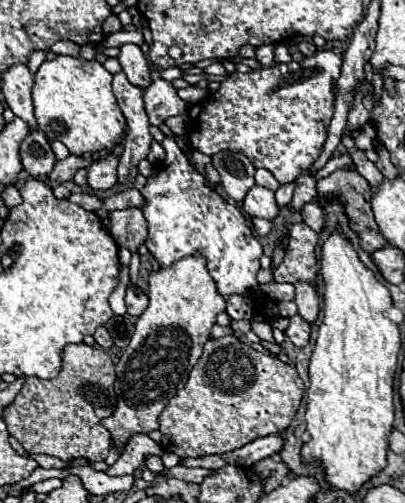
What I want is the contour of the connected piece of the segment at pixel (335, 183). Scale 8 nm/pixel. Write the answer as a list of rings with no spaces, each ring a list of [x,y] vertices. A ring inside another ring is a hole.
[[[341,169],[325,179],[319,179],[317,193],[319,193],[319,201],[323,201],[323,197],[327,195],[335,195],[343,199],[351,227],[359,233],[363,249],[373,253],[389,245],[387,239],[381,235],[371,211],[373,189],[367,183],[367,179],[359,175],[355,169]]]

